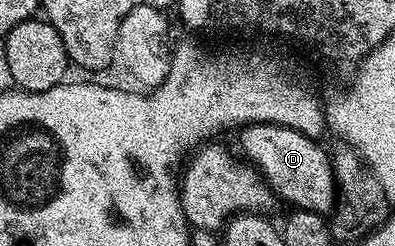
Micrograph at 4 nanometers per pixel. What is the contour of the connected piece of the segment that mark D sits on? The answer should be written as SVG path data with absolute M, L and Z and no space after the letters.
M247 125L245 128L241 130L237 134L238 137L238 145L242 150L240 150L241 156L245 158L245 160L249 161L251 165L255 166L259 173L262 174L262 178L266 180L266 185L274 192L275 198L281 199L282 197L284 200L290 204L290 207L294 209L307 209L308 211L316 211L317 213L321 213L323 215L329 214L329 209L333 207L334 201L335 205L336 202L339 200L338 196L338 185L334 181L334 167L332 164L332 157L331 154L328 152L326 153L326 149L319 143L315 138L309 137L308 135L304 135L300 131L296 131L295 129L289 129L288 127L284 127L283 125Z

